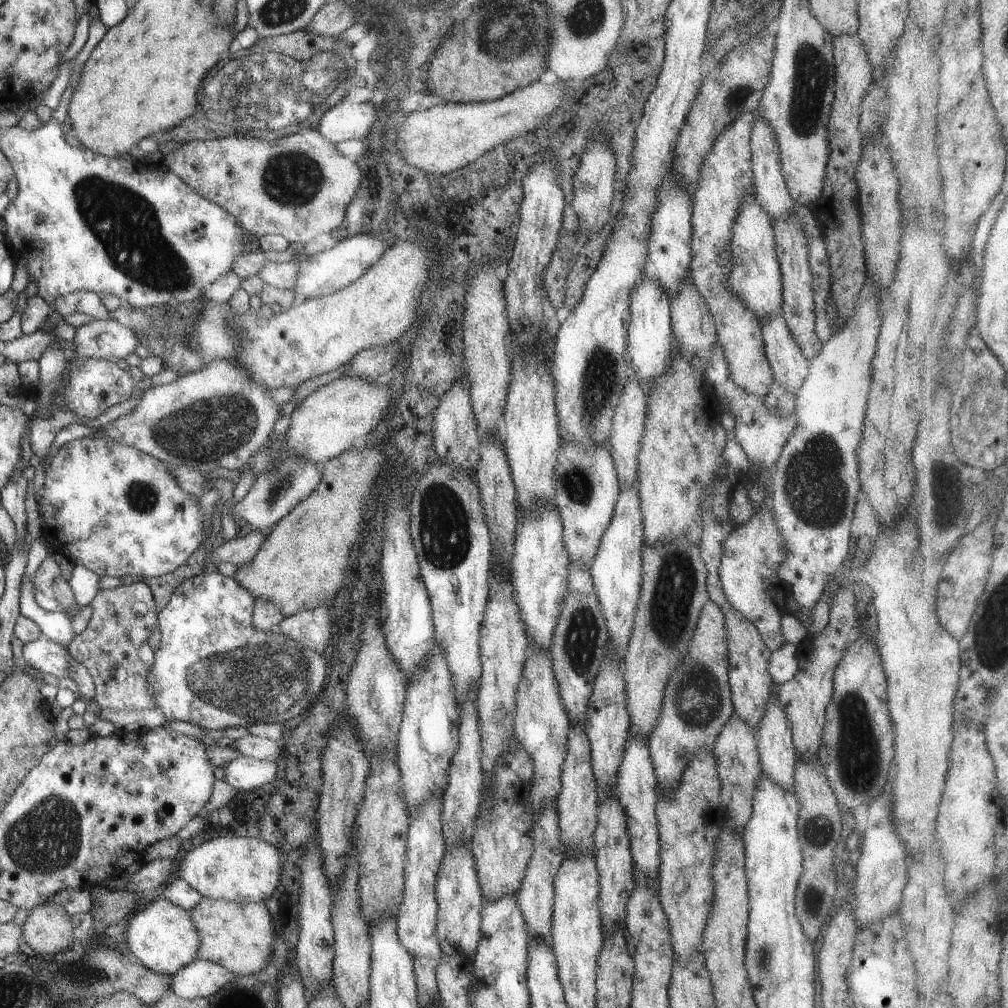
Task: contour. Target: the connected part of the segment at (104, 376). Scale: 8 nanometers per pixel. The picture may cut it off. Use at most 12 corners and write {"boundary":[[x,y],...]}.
{"boundary":[[107,359],[70,362],[64,406],[94,419],[136,381]]}

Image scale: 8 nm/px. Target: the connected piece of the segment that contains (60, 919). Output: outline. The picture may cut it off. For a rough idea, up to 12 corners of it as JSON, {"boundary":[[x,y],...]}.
{"boundary":[[51,902],[34,906],[20,926],[37,954],[72,944],[70,917]]}

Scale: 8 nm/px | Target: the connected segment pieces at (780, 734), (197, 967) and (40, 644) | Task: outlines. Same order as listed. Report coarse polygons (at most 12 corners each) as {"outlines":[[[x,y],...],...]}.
{"outlines":[[[770,696],[755,734],[761,774],[791,791],[790,722]],[[195,959],[171,975],[182,999],[210,998],[234,980],[221,965]],[[40,636],[23,645],[18,664],[69,676],[66,647]]]}

